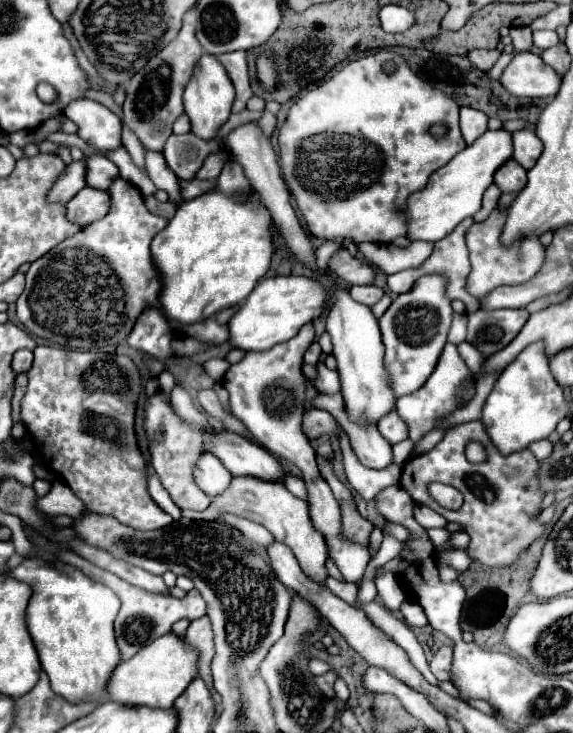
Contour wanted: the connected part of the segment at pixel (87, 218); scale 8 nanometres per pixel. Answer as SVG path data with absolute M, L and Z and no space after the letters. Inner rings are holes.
M85 187L67 203L67 217L79 227L85 227L95 219L101 219L107 215L109 201L111 199L107 191Z

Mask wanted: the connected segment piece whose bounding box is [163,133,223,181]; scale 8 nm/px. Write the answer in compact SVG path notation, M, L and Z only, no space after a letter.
M171 135L163 147L163 157L173 173L183 181L193 181L197 171L201 169L205 157L211 151L221 151L221 141L201 141L199 137L187 135Z

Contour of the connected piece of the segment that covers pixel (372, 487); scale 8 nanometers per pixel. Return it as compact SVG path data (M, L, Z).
M341 433L339 439L341 439L341 449L343 449L343 463L345 463L347 481L351 483L351 487L365 501L371 501L379 493L379 489L397 483L397 479L401 475L401 467L399 465L389 465L389 467L385 467L381 471L371 471L371 469L367 469L367 467L357 463L357 459L355 459L355 455L351 451L347 435Z

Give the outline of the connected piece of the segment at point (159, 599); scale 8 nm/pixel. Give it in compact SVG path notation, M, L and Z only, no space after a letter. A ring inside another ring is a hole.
M63 551L63 553L55 555L55 557L43 555L43 559L45 559L45 561L61 559L61 561L65 561L65 563L71 563L71 565L79 567L83 573L87 573L87 577L91 577L93 581L101 581L103 585L111 587L111 589L119 595L119 599L121 599L121 617L117 617L119 621L117 621L117 625L115 625L115 637L117 637L117 645L119 645L119 651L121 651L121 657L123 657L123 659L133 657L133 655L139 651L139 647L143 647L143 645L159 639L161 635L167 635L167 633L171 631L171 625L173 625L175 621L179 621L179 619L195 621L195 619L199 619L199 617L205 615L205 601L203 601L203 597L197 593L197 589L191 589L189 595L183 597L183 599L165 597L165 595L153 595L153 593L147 593L147 591L143 591L143 589L137 589L137 587L129 585L127 581L119 579L117 575L113 575L113 573L109 573L109 571L99 569L97 565L85 561L83 557L77 557L75 553Z

